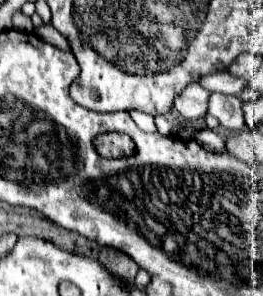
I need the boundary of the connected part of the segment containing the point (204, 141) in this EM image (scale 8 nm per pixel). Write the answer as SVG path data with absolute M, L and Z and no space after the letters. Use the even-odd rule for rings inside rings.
M201 129L195 135L195 141L199 141L199 145L203 145L205 149L211 149L213 153L225 153L225 141L211 129Z

